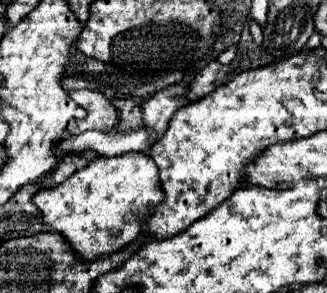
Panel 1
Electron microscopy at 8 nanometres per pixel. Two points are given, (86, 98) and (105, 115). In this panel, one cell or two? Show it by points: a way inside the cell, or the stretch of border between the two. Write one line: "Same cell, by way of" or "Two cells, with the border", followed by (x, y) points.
Same cell, by way of (97, 102)

